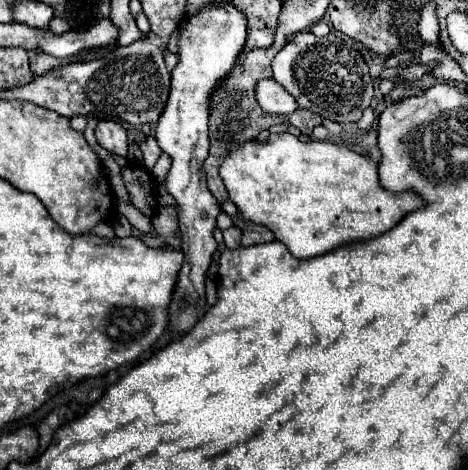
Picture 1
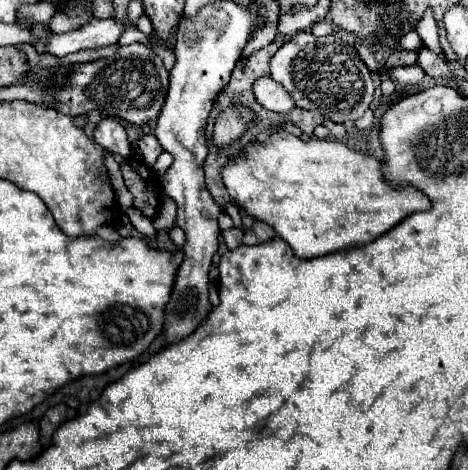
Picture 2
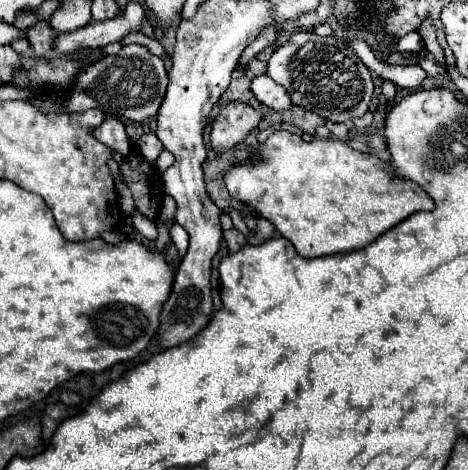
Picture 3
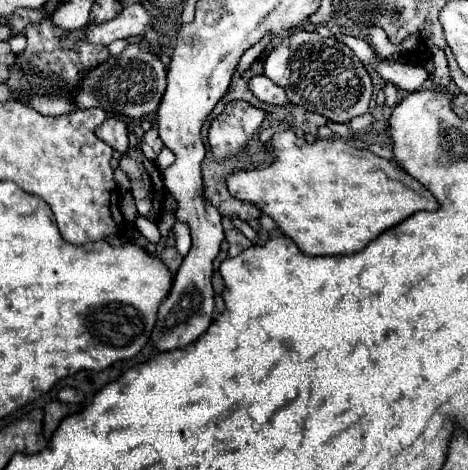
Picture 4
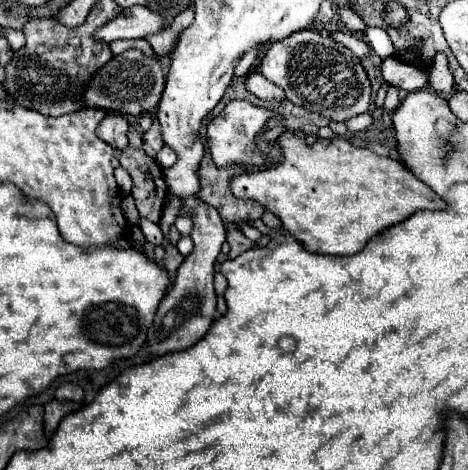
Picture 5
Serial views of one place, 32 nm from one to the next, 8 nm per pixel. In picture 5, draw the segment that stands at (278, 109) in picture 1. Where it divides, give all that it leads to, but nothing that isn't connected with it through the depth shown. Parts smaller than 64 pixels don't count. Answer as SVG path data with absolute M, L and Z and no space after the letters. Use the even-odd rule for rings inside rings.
M252 70L248 76L246 76L246 88L248 92L252 92L254 96L258 96L260 100L282 100L284 98L284 90L278 88L276 84L268 82L260 72Z

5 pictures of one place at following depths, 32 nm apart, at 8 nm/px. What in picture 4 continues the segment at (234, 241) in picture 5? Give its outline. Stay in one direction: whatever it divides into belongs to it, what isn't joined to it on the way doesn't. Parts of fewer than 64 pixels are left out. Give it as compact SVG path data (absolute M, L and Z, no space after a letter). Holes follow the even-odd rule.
M232 228L232 230L228 230L226 232L226 240L228 240L228 244L230 244L230 250L228 250L228 256L238 256L240 252L244 252L246 248L250 248L250 246L254 246L254 242L252 240L248 240L240 230L236 230L236 228Z

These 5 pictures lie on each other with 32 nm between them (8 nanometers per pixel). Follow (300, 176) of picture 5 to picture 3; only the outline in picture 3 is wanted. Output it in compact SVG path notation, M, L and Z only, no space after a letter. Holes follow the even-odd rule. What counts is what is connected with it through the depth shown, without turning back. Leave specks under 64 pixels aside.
M274 132L256 148L256 152L262 156L260 162L254 162L252 166L234 166L224 174L226 188L232 198L268 218L278 232L296 246L298 254L306 258L360 250L410 214L434 208L432 196L428 196L416 182L396 178L394 168L388 162L374 154L358 152L338 138L314 138L312 142L304 142L292 132Z

